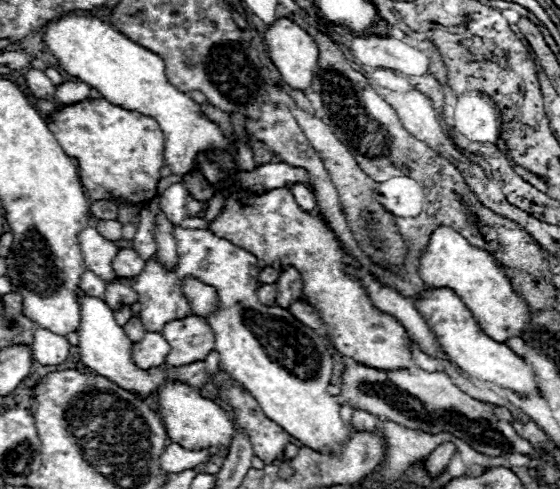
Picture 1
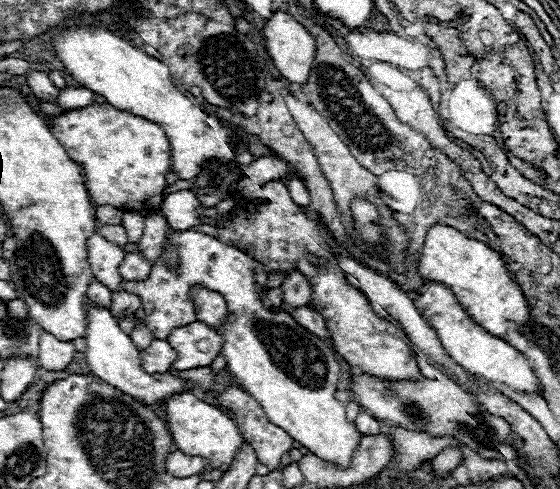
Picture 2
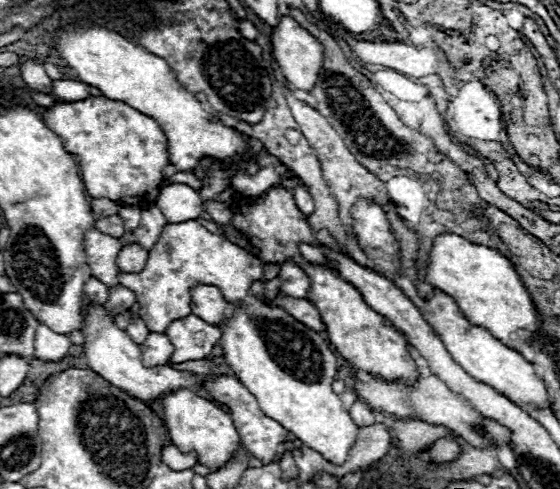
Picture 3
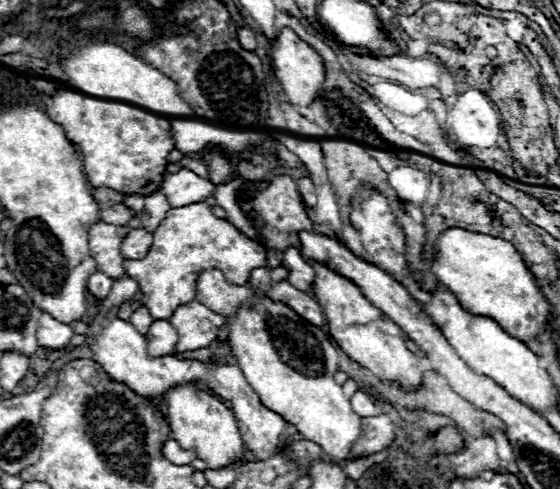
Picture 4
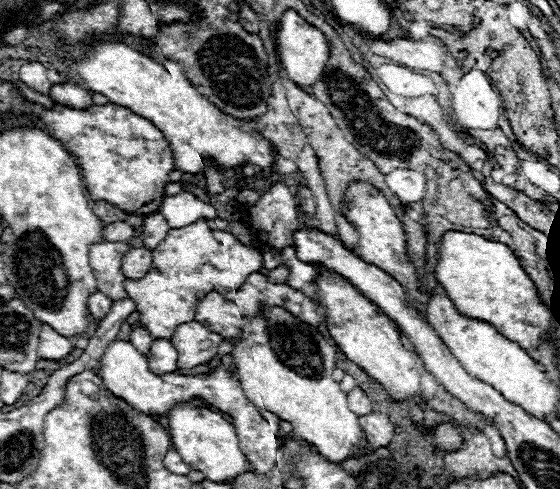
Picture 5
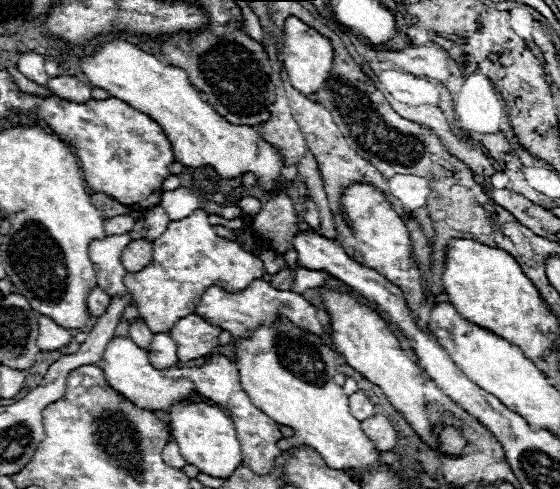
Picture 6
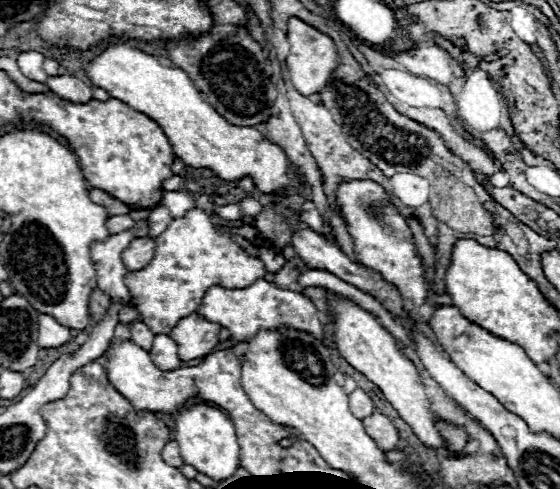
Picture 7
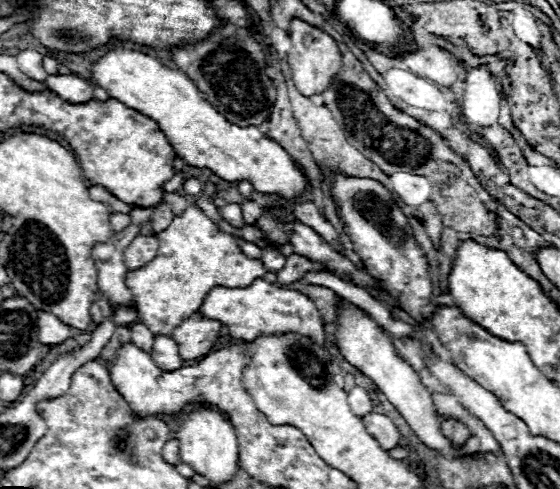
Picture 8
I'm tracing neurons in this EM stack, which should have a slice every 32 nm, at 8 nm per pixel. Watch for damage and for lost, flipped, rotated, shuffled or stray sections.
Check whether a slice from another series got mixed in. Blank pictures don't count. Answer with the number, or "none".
none

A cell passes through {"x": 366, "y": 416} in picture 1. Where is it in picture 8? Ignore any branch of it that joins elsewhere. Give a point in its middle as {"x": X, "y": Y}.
{"x": 359, "y": 402}

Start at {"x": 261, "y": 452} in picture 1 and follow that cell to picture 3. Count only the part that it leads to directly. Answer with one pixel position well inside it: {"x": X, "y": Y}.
{"x": 262, "y": 436}

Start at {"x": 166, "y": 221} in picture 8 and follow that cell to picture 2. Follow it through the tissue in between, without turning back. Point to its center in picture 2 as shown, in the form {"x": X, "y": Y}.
{"x": 151, "y": 243}

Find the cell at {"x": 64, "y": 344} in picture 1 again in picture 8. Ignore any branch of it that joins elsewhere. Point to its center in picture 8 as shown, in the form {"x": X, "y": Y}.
{"x": 52, "y": 332}

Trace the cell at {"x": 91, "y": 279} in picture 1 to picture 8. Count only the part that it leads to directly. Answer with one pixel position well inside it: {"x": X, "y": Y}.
{"x": 101, "y": 309}

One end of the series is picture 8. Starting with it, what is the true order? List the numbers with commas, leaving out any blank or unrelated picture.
8, 7, 6, 5, 4, 3, 2, 1

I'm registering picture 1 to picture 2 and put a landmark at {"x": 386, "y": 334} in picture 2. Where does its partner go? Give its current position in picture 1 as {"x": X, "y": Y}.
{"x": 381, "y": 328}

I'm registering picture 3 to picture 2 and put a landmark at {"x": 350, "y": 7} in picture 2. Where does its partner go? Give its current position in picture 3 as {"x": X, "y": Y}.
{"x": 355, "y": 13}

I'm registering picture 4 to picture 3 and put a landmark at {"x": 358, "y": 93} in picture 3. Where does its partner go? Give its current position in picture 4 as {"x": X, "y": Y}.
{"x": 355, "y": 106}

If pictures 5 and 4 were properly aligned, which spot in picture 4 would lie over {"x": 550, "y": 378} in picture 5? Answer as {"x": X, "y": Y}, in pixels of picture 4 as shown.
{"x": 554, "y": 375}

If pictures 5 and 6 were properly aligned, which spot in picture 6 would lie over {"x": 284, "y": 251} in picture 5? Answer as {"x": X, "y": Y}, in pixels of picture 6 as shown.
{"x": 286, "y": 257}

